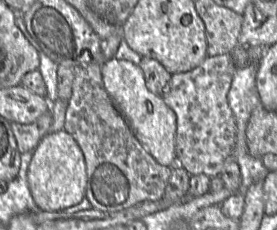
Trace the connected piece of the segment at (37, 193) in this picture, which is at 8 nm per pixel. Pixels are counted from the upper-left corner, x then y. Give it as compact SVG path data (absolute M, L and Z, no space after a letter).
M64 130L47 133L33 150L28 166L28 184L37 206L43 211L62 211L84 198L87 172L83 152L71 134Z

